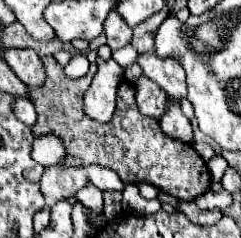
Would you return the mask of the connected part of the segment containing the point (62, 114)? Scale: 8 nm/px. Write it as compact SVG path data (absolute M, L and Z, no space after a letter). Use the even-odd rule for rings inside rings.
M42 57L42 61L46 65L44 85L28 87L38 113L38 121L32 131L36 137L46 133L58 135L68 149L68 167L82 167L92 163L110 167L120 175L124 183L150 183L162 193L168 193L180 201L194 201L210 189L212 177L210 173L206 177L208 167L202 157L192 149L192 145L180 143L164 135L160 131L158 119L140 113L136 105L136 89L130 81L124 79L118 87L114 117L108 123L98 123L86 117L86 113L82 111L82 97L96 73L96 63L90 63L90 71L84 77L70 79L64 75L62 67L56 63L54 57Z

